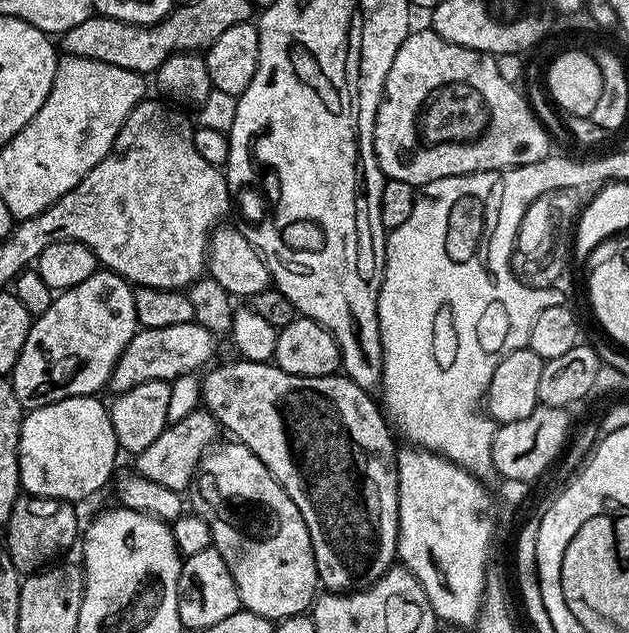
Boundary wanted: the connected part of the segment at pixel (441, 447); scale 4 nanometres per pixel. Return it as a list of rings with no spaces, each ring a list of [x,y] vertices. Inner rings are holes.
[[[552,155],[541,159],[537,163],[518,165],[512,169],[490,169],[484,173],[470,173],[460,177],[446,177],[437,179],[433,183],[422,186],[418,190],[413,212],[409,219],[401,223],[401,227],[390,230],[385,237],[385,264],[383,266],[383,282],[379,288],[379,330],[381,331],[381,343],[383,344],[383,380],[381,382],[381,405],[389,418],[390,424],[396,430],[399,429],[408,437],[412,446],[421,449],[430,449],[433,453],[441,454],[445,459],[464,466],[471,474],[480,479],[487,479],[495,473],[495,464],[491,454],[491,444],[497,425],[487,416],[481,408],[481,402],[487,396],[487,388],[493,379],[493,371],[505,355],[509,355],[518,349],[526,349],[529,346],[529,331],[533,331],[533,319],[545,311],[544,305],[525,305],[523,299],[523,287],[517,283],[515,274],[508,268],[509,242],[516,234],[516,225],[519,223],[519,213],[529,207],[532,198],[553,191],[558,185],[570,185],[576,183],[590,184],[600,174],[601,163],[598,159],[591,161],[574,161],[571,157],[558,157]]]

